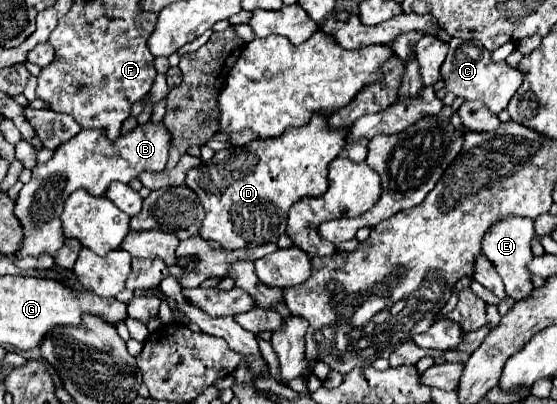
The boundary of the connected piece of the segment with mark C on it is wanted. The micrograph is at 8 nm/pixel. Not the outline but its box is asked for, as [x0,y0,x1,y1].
[440,38,522,114]

